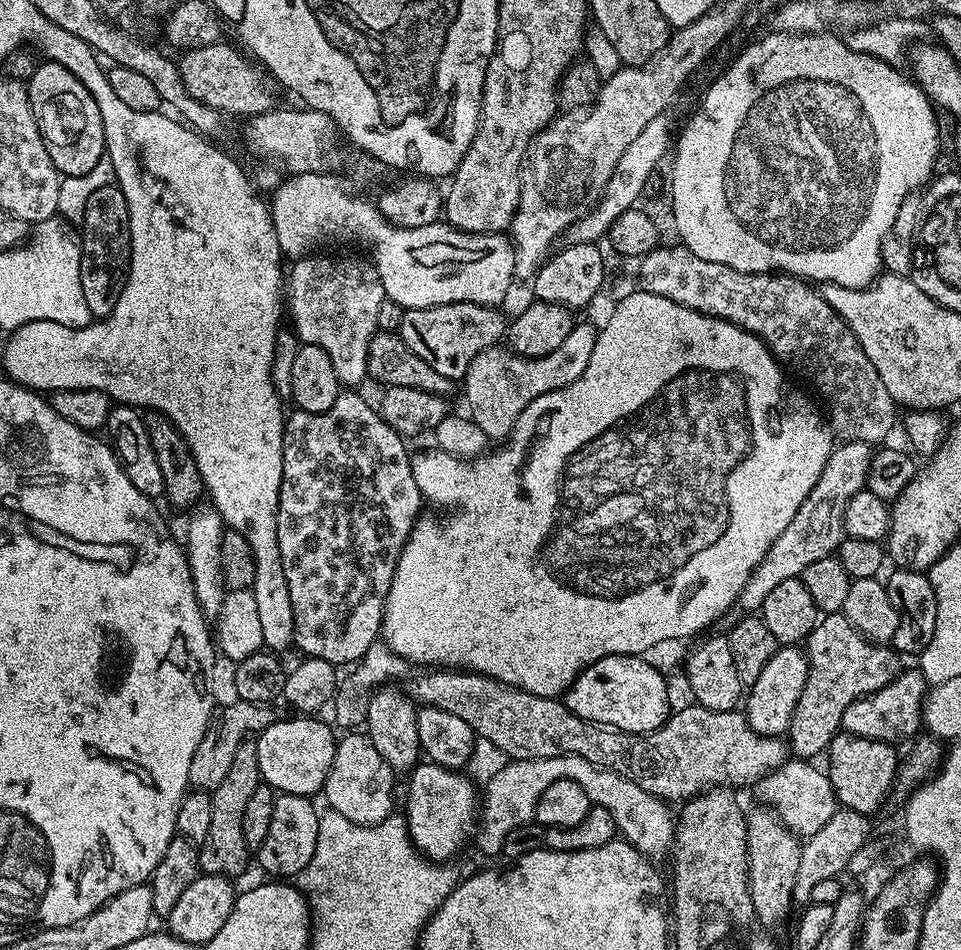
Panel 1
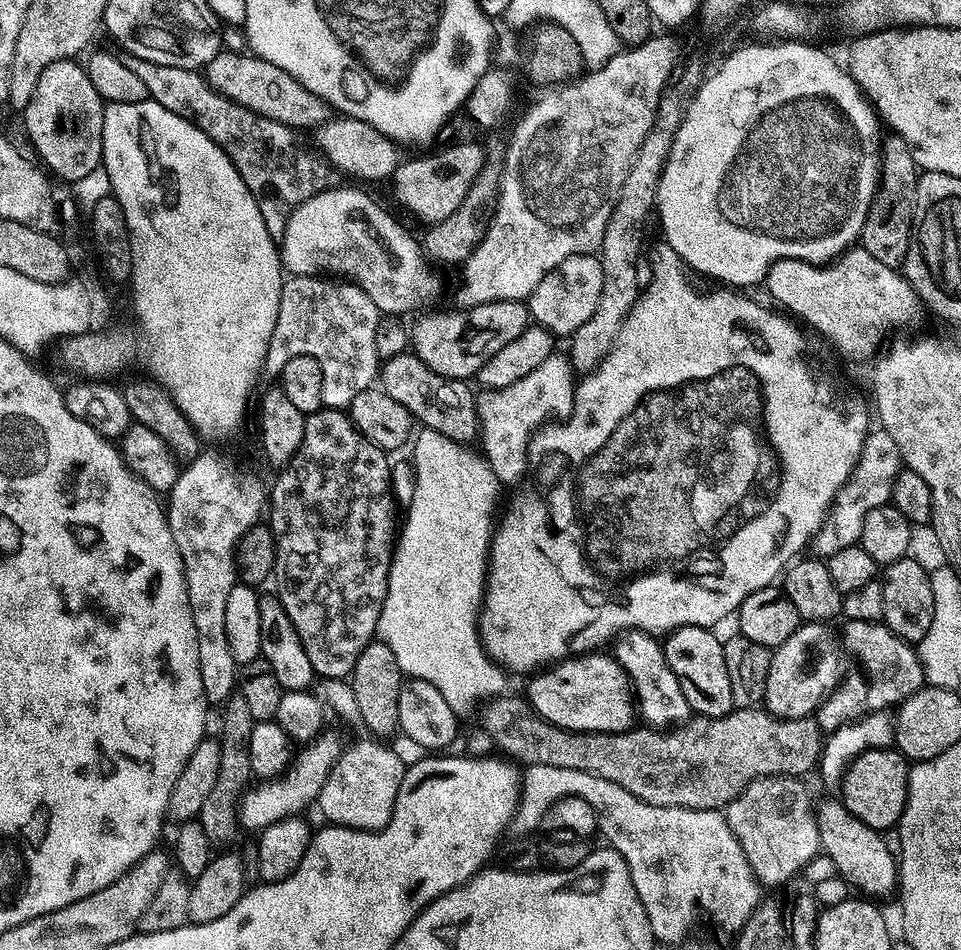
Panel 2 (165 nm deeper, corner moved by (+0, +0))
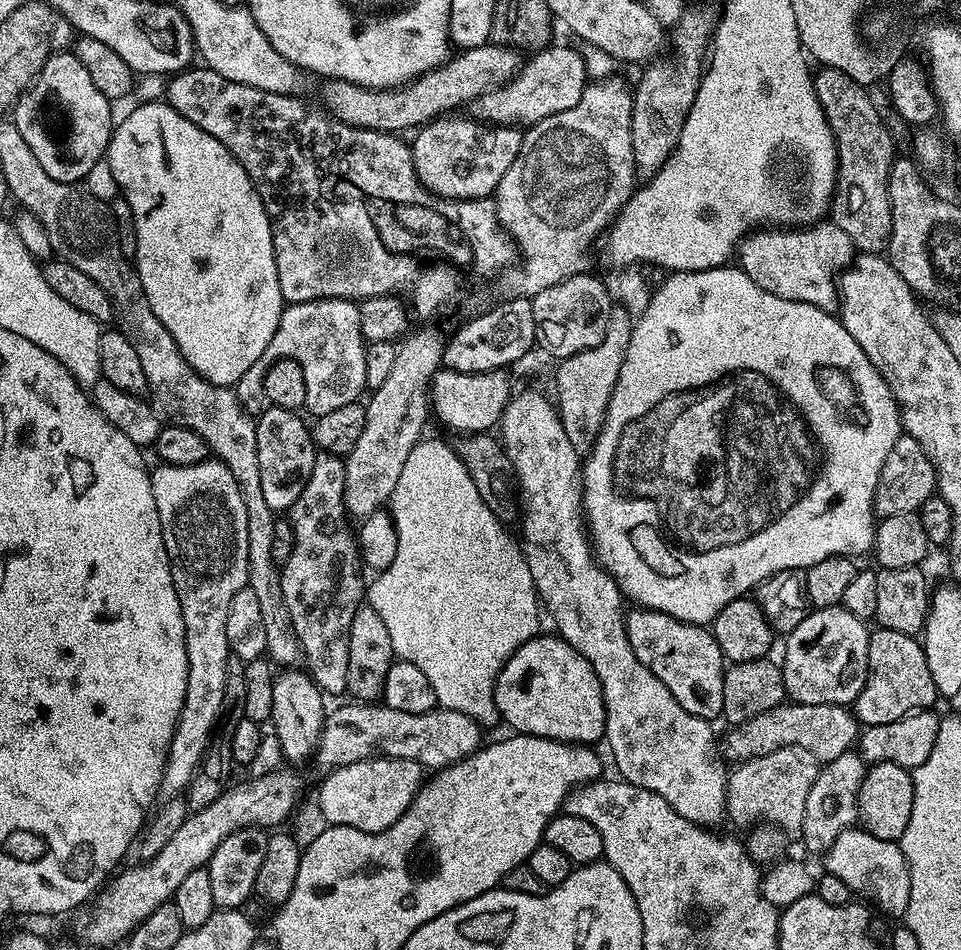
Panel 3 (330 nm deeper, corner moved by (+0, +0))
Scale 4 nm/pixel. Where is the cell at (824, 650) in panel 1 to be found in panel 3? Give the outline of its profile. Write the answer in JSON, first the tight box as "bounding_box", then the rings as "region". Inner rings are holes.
{"bounding_box":[854,627,938,726],"region":[[[877,627],[868,637],[868,677],[864,683],[862,694],[858,694],[854,705],[854,715],[857,721],[864,726],[898,722],[903,716],[931,709],[935,700],[938,700],[938,693],[934,680],[930,676],[923,643],[917,637],[898,634],[898,630]]]}

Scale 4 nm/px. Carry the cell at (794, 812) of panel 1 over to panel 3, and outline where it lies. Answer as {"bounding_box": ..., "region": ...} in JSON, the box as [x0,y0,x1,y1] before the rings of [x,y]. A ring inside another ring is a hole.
{"bounding_box":[825,826,910,918],"region":[[[853,826],[841,832],[825,852],[825,871],[841,878],[857,895],[874,898],[873,905],[896,918],[903,917],[910,902],[909,866],[895,841],[874,838],[863,828]]]}

